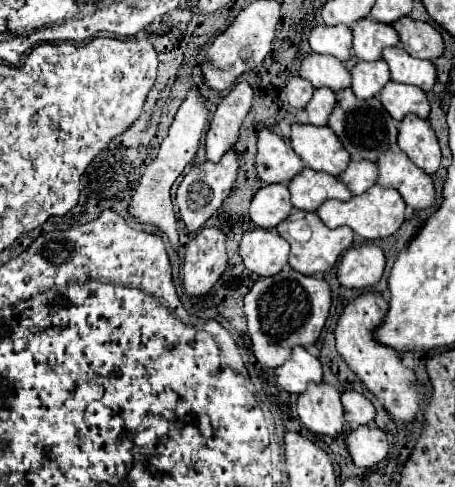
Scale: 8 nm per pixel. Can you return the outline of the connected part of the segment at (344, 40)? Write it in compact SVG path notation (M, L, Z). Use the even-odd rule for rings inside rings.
M317 25L311 31L309 45L315 53L321 55L333 55L339 61L349 61L351 59L351 29L347 25Z

